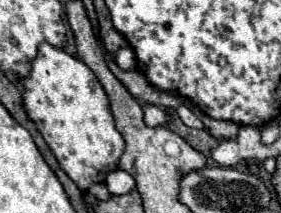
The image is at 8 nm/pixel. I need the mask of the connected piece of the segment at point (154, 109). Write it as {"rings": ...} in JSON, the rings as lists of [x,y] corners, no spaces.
{"rings":[[[145,103],[143,105],[143,113],[145,113],[145,123],[149,125],[149,127],[155,127],[155,125],[167,125],[167,121],[169,121],[169,117],[167,117],[167,113],[161,109],[161,107],[157,107],[157,105],[151,105],[151,103]]]}

